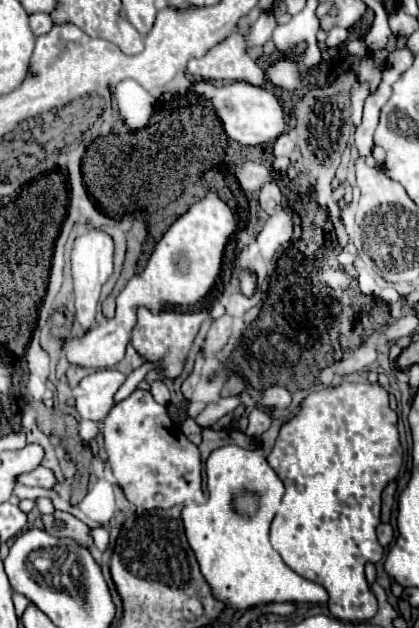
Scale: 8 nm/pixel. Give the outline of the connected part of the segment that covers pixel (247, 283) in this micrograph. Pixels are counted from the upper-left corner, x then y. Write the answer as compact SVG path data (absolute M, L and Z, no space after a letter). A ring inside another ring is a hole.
M245 273L245 275L241 275L241 279L239 279L239 285L241 285L241 291L243 291L243 295L247 295L247 297L251 297L253 293L255 293L255 275L251 275L251 273Z

